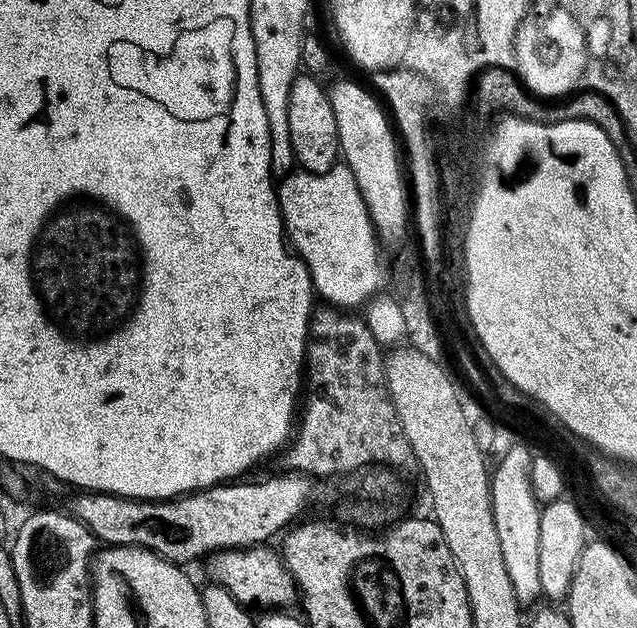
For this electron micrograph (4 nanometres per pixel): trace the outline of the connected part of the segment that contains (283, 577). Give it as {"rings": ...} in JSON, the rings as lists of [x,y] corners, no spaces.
{"rings":[[[269,546],[251,548],[228,548],[226,552],[215,552],[208,557],[209,577],[212,583],[223,586],[231,598],[257,610],[289,610],[298,603],[299,593],[289,567],[276,551]]]}

